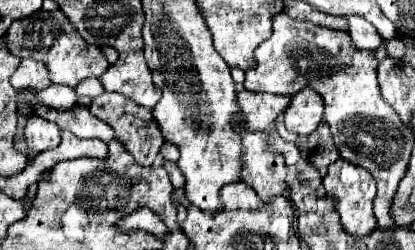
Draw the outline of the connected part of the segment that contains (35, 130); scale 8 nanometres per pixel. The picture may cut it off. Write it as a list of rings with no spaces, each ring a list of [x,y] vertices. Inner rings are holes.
[[[31,115],[25,125],[25,139],[29,149],[33,149],[35,153],[41,153],[59,145],[61,129],[55,123],[41,119],[39,115]]]

